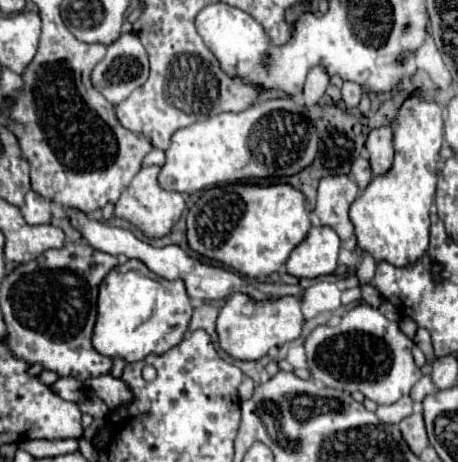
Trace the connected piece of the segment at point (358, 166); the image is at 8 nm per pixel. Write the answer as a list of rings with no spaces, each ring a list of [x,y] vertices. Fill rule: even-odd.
[[[357,158],[357,160],[353,160],[351,176],[355,178],[355,182],[359,184],[359,188],[363,190],[363,188],[369,184],[369,180],[373,178],[373,172],[371,172],[371,166],[369,166],[369,160],[367,160],[367,158]]]

